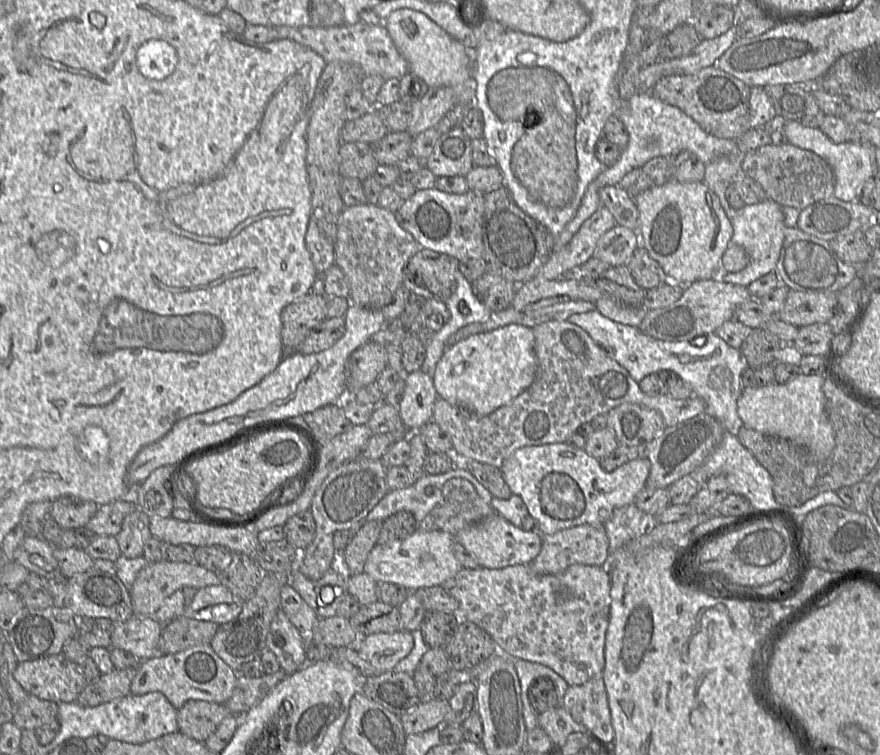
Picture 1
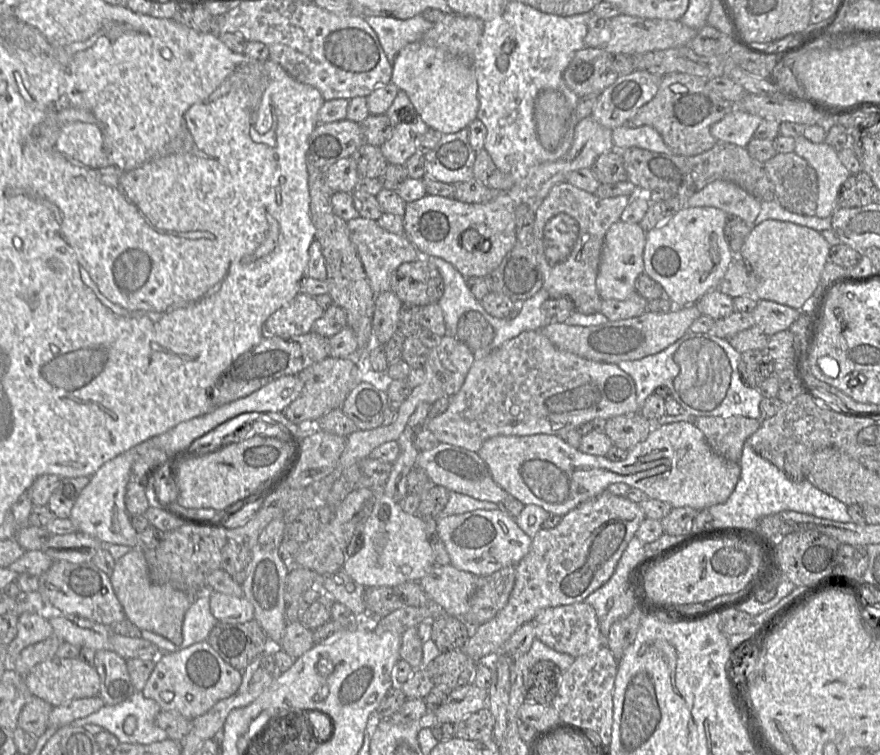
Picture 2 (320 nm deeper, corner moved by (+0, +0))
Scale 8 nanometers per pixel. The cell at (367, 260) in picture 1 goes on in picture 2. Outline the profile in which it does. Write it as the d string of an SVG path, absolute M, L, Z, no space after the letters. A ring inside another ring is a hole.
M359 216L347 221L347 227L375 295L390 290L392 274L401 264L414 261L420 256L404 234L388 232L375 220Z

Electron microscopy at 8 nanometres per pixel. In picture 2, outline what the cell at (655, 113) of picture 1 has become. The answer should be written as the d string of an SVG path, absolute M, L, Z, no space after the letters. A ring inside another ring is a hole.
M623 125L613 130L614 148L623 151L630 147L638 147L653 152L675 154L664 142L661 135L651 126L630 127Z

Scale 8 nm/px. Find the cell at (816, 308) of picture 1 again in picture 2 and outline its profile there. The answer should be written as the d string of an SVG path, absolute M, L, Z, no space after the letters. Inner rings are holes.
M759 300L752 312L755 326L769 337L789 330L800 314L800 310L770 300Z

